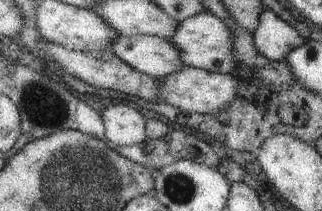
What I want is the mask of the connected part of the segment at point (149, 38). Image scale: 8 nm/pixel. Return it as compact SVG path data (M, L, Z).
M120 35L110 46L110 51L136 70L158 79L186 68L180 48L171 39L156 35Z

